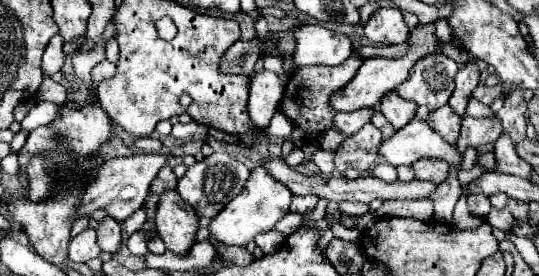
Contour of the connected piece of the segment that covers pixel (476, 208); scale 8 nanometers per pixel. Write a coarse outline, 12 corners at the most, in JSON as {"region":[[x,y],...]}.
{"region":[[468,195],[472,215],[486,217],[490,199],[482,195]]}

